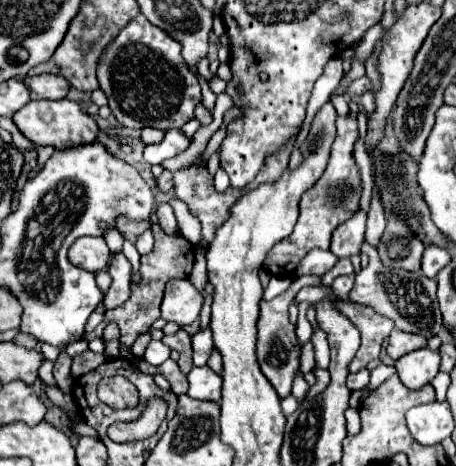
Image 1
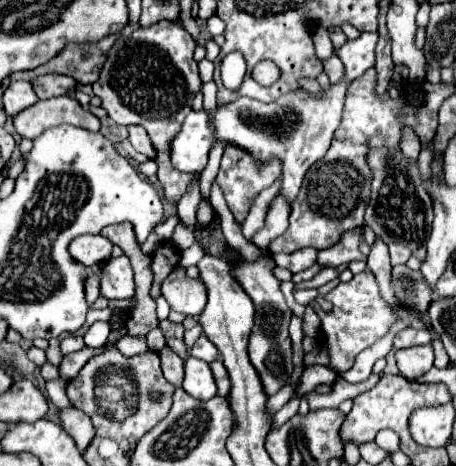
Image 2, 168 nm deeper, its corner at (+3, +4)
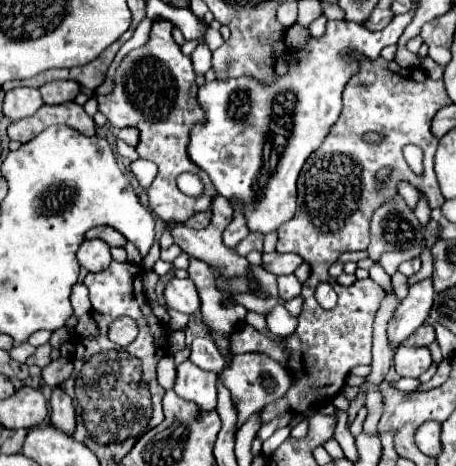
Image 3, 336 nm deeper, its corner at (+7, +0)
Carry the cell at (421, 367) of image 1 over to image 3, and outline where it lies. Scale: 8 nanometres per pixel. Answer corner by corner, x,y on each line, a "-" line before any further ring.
397,348
395,352
395,370
399,376
419,378
431,366
429,348

